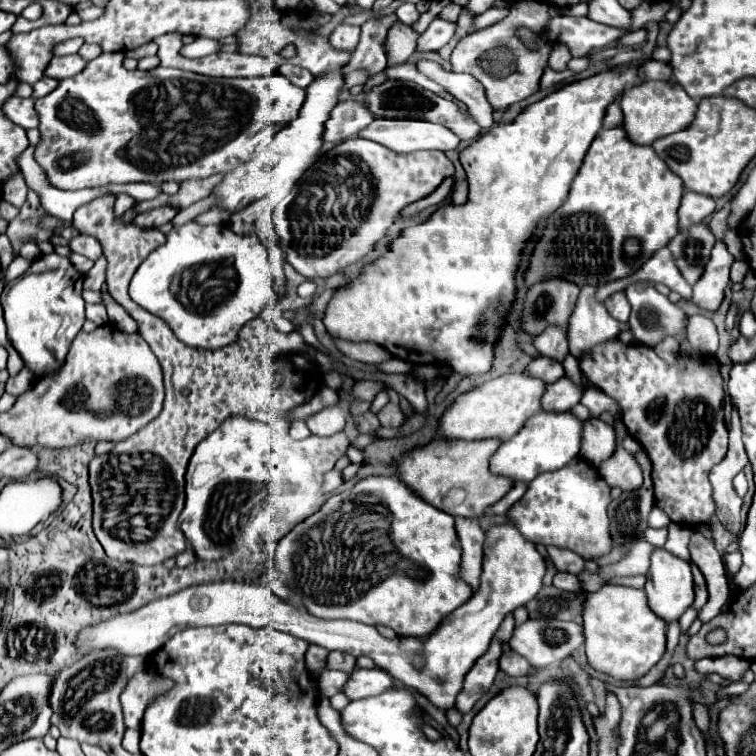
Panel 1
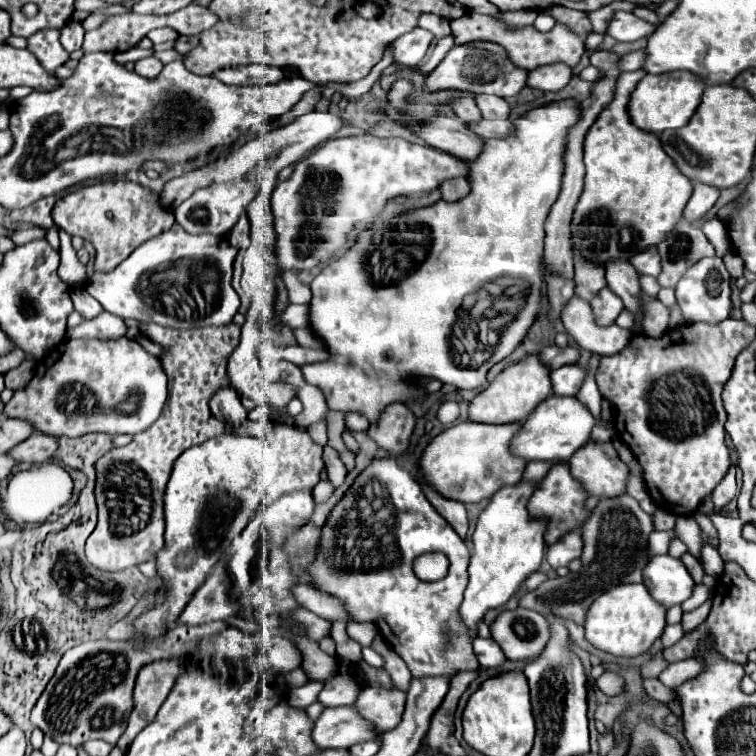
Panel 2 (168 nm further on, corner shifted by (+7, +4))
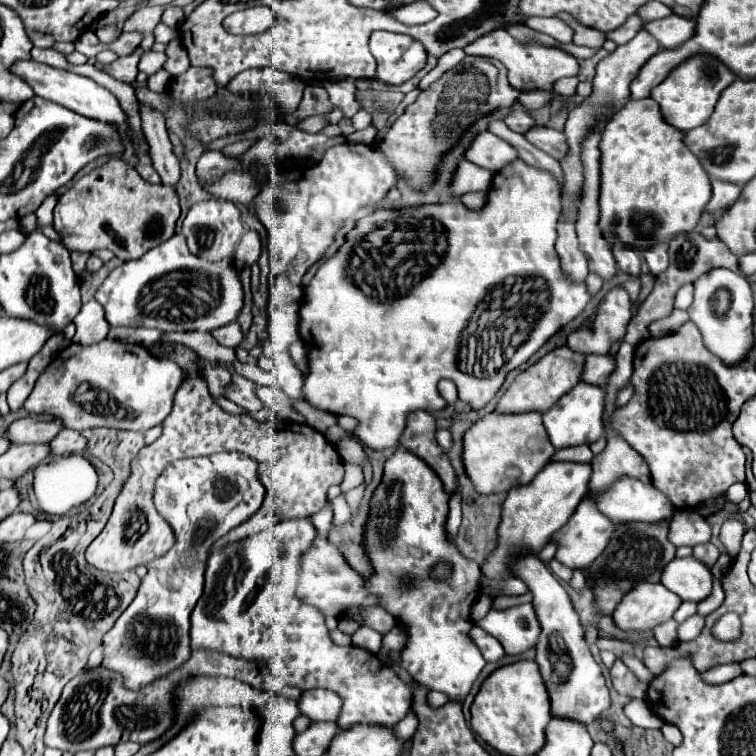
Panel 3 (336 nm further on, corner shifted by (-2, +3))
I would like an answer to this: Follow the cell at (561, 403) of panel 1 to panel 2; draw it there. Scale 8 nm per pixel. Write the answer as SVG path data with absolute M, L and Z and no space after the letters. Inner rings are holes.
M580 363L554 369L552 371L554 393L556 395L576 395L584 383L584 377L586 377L586 369Z

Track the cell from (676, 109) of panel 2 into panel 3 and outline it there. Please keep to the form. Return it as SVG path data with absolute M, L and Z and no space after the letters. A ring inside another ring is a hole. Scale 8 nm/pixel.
M695 56L695 58L689 58L687 62L679 64L669 74L669 78L665 78L659 86L655 86L651 90L651 98L659 102L661 114L667 124L675 126L681 132L687 132L709 120L709 116L713 114L715 102L719 100L721 90L725 90L733 80L735 80L735 76L731 74L731 70L727 70L717 58Z

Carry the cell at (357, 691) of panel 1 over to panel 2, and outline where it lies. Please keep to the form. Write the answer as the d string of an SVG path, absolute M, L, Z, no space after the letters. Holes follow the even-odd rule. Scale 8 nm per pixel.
M334 675L324 681L322 693L318 693L318 703L324 707L346 707L356 701L360 693L360 683L352 675Z

